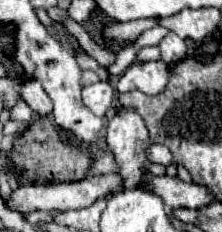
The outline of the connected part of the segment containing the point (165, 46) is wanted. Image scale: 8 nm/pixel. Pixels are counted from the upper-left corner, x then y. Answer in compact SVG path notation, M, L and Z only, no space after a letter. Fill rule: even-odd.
M168 33L158 43L158 47L160 47L160 53L162 53L162 61L168 63L168 65L172 65L172 63L176 63L176 61L186 57L186 43L176 33Z

